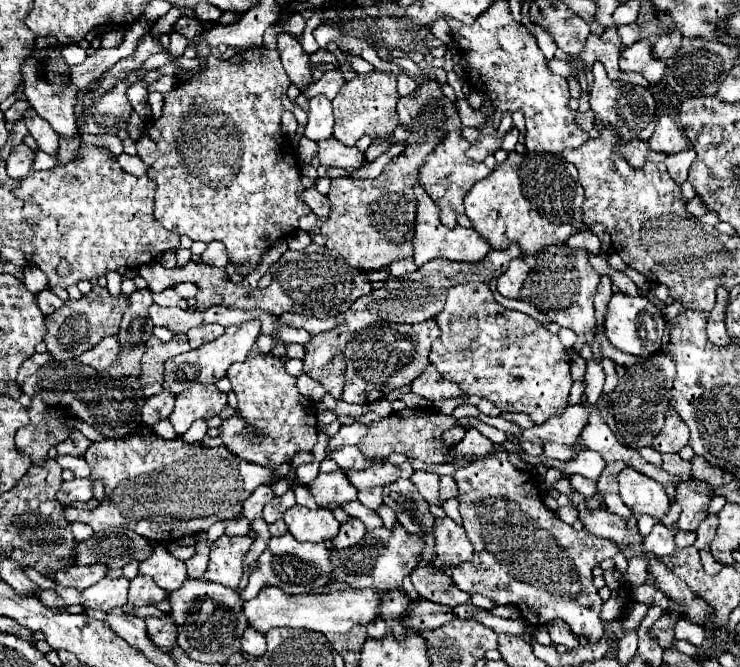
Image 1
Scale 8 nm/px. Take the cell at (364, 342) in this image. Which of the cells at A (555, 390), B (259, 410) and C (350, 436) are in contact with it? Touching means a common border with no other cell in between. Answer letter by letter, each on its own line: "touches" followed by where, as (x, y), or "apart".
A: touches (435, 339)
B: apart
C: apart

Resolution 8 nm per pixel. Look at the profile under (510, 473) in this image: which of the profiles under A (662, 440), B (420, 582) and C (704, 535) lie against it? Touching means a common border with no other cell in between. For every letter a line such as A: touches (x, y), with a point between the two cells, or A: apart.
A: apart
B: touches (458, 586)
C: apart

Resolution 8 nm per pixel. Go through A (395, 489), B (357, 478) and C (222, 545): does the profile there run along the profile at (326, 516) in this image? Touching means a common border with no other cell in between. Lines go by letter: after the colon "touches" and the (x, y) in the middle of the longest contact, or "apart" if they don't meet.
A: apart
B: apart
C: apart

